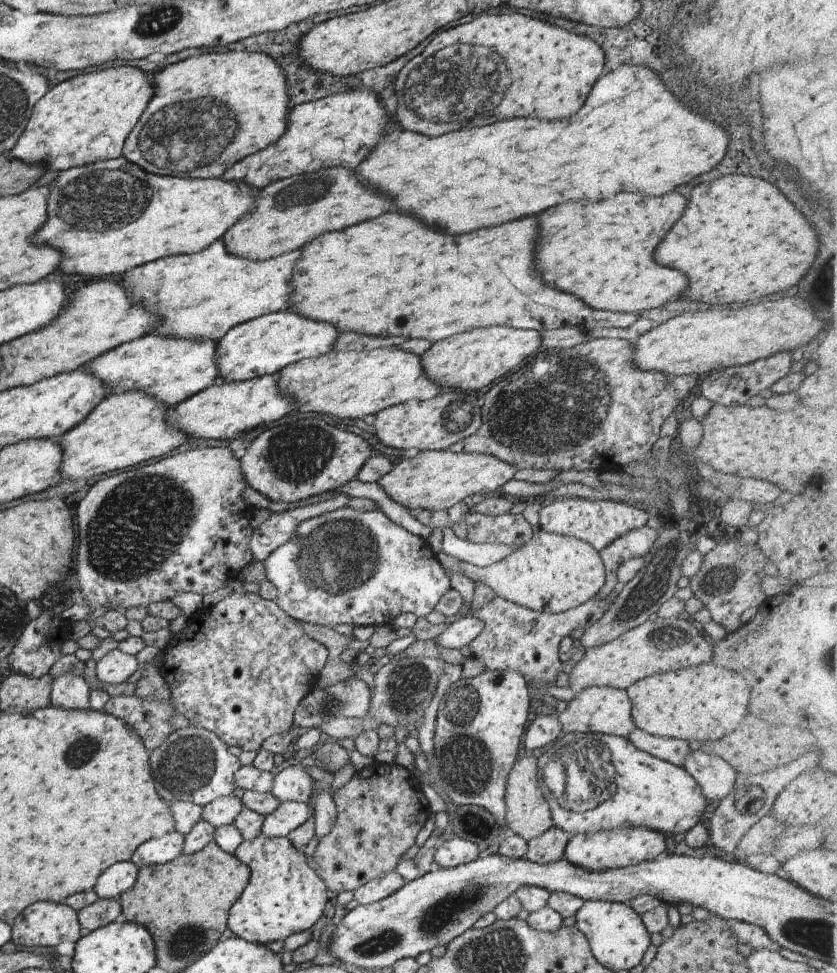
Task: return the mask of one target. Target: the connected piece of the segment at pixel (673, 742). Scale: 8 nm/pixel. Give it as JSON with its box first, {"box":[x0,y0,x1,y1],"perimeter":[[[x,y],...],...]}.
{"box":[626,729,690,766],"perimeter":[[[635,729],[626,737],[637,750],[647,752],[651,756],[664,760],[675,766],[682,766],[684,758],[689,754],[690,749],[683,739],[671,737],[658,737]]]}

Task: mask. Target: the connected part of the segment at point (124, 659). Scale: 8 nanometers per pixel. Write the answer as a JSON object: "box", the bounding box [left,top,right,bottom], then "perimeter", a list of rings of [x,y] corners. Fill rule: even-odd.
{"box":[95,650,141,684],"perimeter":[[[110,650],[95,662],[95,675],[101,682],[120,684],[141,667],[134,655]]]}

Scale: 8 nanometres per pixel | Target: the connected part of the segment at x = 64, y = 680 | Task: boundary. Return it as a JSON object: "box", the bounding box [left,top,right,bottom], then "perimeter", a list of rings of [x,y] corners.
{"box":[49,671,90,710],"perimeter":[[[67,671],[65,674],[53,677],[49,690],[51,690],[50,706],[64,710],[90,708],[90,689],[78,672],[73,675]]]}

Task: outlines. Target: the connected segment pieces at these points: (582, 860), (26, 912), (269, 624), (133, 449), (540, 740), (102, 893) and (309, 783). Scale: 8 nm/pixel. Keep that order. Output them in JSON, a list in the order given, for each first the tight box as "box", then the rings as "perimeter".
[{"box":[563,827,665,872],"perimeter":[[[642,827],[619,828],[585,835],[575,834],[565,846],[563,859],[572,866],[593,872],[637,865],[665,852],[665,837],[660,832]]]},{"box":[10,901,80,948],"perimeter":[[[52,901],[35,902],[35,904],[27,906],[15,918],[15,922],[11,924],[10,928],[10,942],[13,942],[16,946],[25,946],[25,948],[35,948],[35,946],[55,947],[65,941],[74,944],[80,938],[76,913],[69,906]]]},{"box":[160,590,328,752],"perimeter":[[[236,590],[231,595],[217,602],[214,606],[202,606],[196,612],[193,612],[193,614],[187,616],[187,618],[187,626],[183,628],[180,634],[174,636],[172,639],[173,642],[167,649],[160,652],[160,663],[162,663],[161,676],[169,688],[174,713],[181,714],[193,727],[202,727],[212,734],[215,734],[225,745],[234,745],[243,751],[256,752],[267,738],[289,730],[293,726],[293,712],[296,710],[299,700],[305,694],[308,694],[314,685],[319,682],[319,672],[323,668],[328,655],[327,648],[323,644],[316,642],[315,639],[309,638],[301,630],[299,622],[295,622],[295,619],[292,617],[287,617],[287,614],[284,614],[274,601],[263,600],[257,593],[243,594]]]},{"box":[55,390,190,479],"perimeter":[[[139,390],[107,395],[89,412],[87,418],[55,439],[61,448],[59,474],[62,479],[97,478],[113,470],[123,470],[143,461],[161,458],[185,441],[190,441],[181,430],[164,423],[166,409]]]},{"box":[521,715,562,752],"perimeter":[[[537,715],[521,738],[521,752],[542,748],[554,742],[562,731],[555,715]]]},{"box":[92,862,138,899],"perimeter":[[[117,862],[99,874],[92,892],[97,899],[118,898],[135,883],[138,868],[131,862]]]},{"box":[270,764,313,803],"perimeter":[[[305,764],[287,766],[275,774],[270,794],[273,794],[279,803],[305,802],[310,800],[313,792],[313,779],[306,772]]]}]

